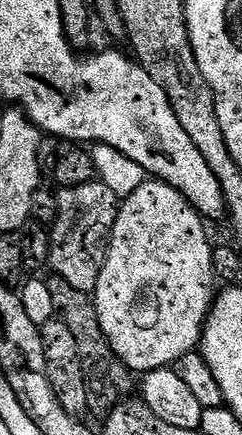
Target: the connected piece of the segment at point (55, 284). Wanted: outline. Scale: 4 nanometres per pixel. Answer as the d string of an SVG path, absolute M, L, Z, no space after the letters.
M55 277L49 278L47 285L50 289L50 297L54 300L56 318L62 321L62 325L66 325L66 329L70 329L74 341L78 344L76 356L84 374L88 410L93 416L96 414L100 415L99 417L106 417L119 403L123 403L133 394L133 372L129 371L128 366L120 360L118 353L110 349L102 333L102 325L98 321L95 298L89 292L74 289L74 285Z

